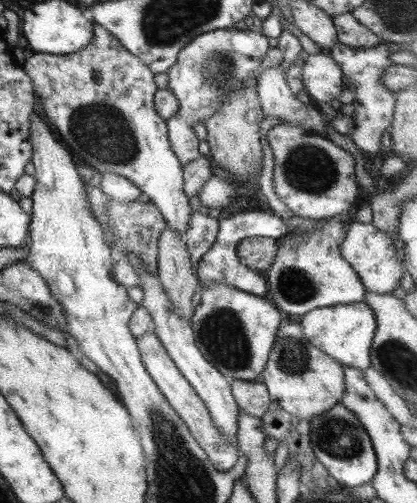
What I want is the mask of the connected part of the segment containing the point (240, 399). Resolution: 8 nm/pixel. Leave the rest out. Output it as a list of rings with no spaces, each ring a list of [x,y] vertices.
[[[227,379],[231,387],[231,394],[238,409],[248,415],[260,417],[266,413],[271,404],[266,386],[261,382]]]

